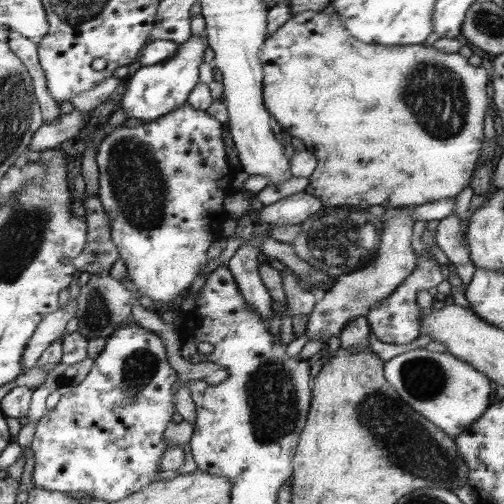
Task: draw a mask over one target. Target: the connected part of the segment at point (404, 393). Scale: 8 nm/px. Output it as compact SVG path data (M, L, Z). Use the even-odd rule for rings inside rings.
M420 347L386 361L384 371L389 383L400 393L404 404L416 409L421 416L453 439L473 426L491 405L492 380L482 372L474 370L468 363L459 362L456 357L446 356L444 353L432 352Z

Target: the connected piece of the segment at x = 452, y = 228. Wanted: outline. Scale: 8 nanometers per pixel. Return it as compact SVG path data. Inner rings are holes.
M448 216L443 218L436 228L438 246L444 250L450 260L450 265L454 265L455 274L462 280L464 290L472 280L476 266L472 263L469 248L465 244L465 238L461 235L463 224L458 216Z

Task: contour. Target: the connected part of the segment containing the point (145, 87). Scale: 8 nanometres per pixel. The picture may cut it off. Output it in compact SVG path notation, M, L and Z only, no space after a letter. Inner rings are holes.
M192 35L186 42L177 45L177 53L173 57L155 65L133 68L128 76L128 89L122 97L121 108L127 118L152 122L187 103L193 88L200 82L198 66L202 64L204 51L209 47L208 36Z

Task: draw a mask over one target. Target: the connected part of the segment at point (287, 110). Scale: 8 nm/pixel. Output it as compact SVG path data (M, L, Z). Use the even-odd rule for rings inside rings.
M312 9L292 15L276 32L268 35L260 52L261 63L264 65L265 78L264 93L265 107L277 123L293 138L304 142L305 149L312 151L317 158L317 166L309 177L310 183L306 192L320 200L324 208L347 209L352 206L368 209L371 206L381 206L386 210L399 208L417 208L424 204L438 200L454 199L470 184L473 173L480 160L480 150L485 140L484 123L487 115L488 92L486 87L490 83L486 70L480 66L470 64L467 58L456 54L448 54L436 50L426 43L417 45L386 46L383 44L368 44L358 40L347 31L341 16Z

